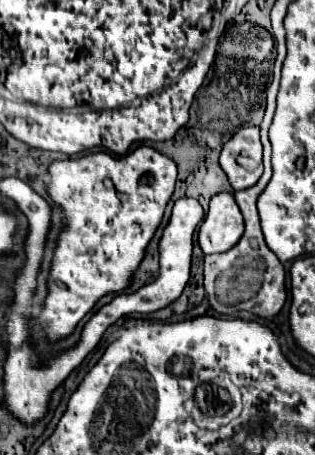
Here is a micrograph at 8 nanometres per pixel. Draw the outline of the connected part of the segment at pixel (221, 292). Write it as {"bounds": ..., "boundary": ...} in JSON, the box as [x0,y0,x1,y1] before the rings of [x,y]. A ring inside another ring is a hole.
{"bounds":[204,137,286,317],"boundary":[[[264,137],[264,175],[258,181],[258,187],[244,189],[244,191],[234,191],[234,199],[244,215],[246,221],[246,231],[242,239],[228,249],[226,253],[216,253],[216,255],[206,255],[204,257],[204,287],[210,297],[210,305],[222,313],[222,315],[236,315],[236,311],[252,311],[260,317],[274,317],[284,301],[286,301],[286,271],[280,259],[268,249],[264,243],[264,235],[260,229],[260,217],[256,209],[256,193],[262,193],[262,189],[268,185],[268,175],[270,175],[270,161],[268,161],[268,151],[270,151],[270,141]]]}

